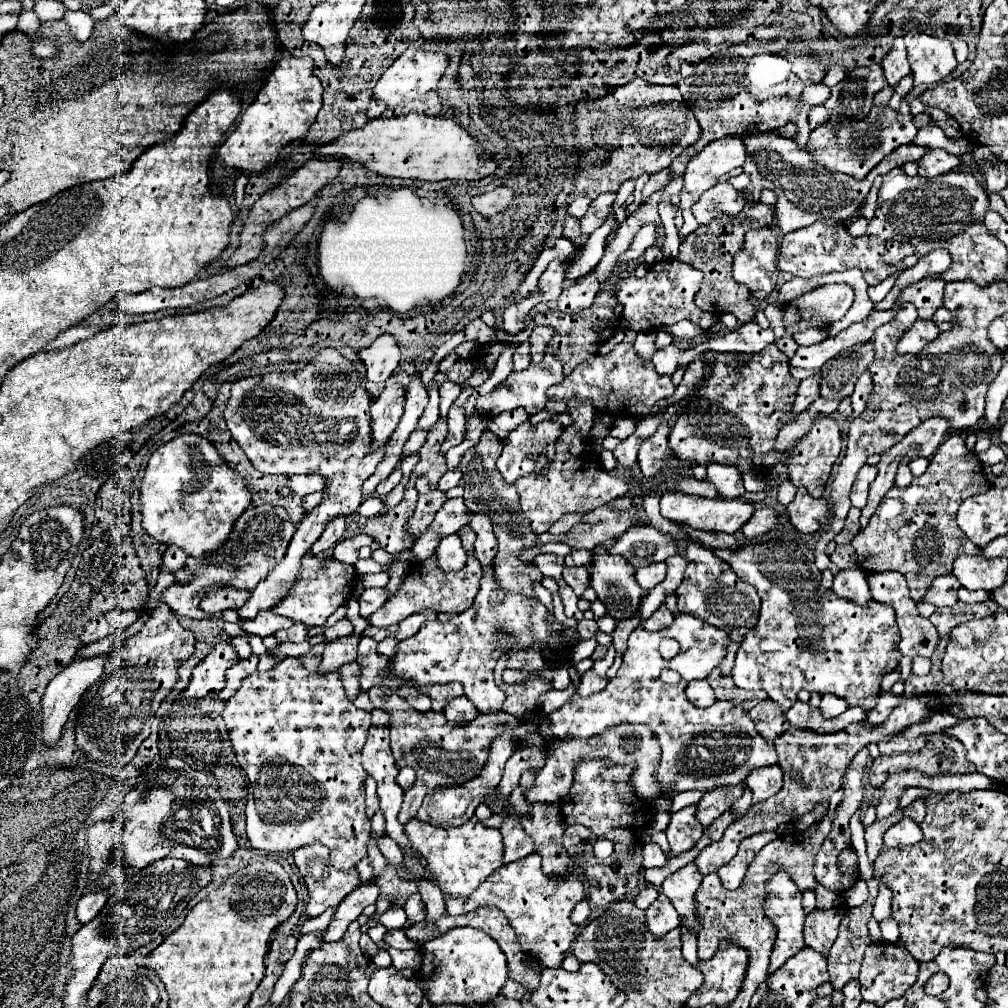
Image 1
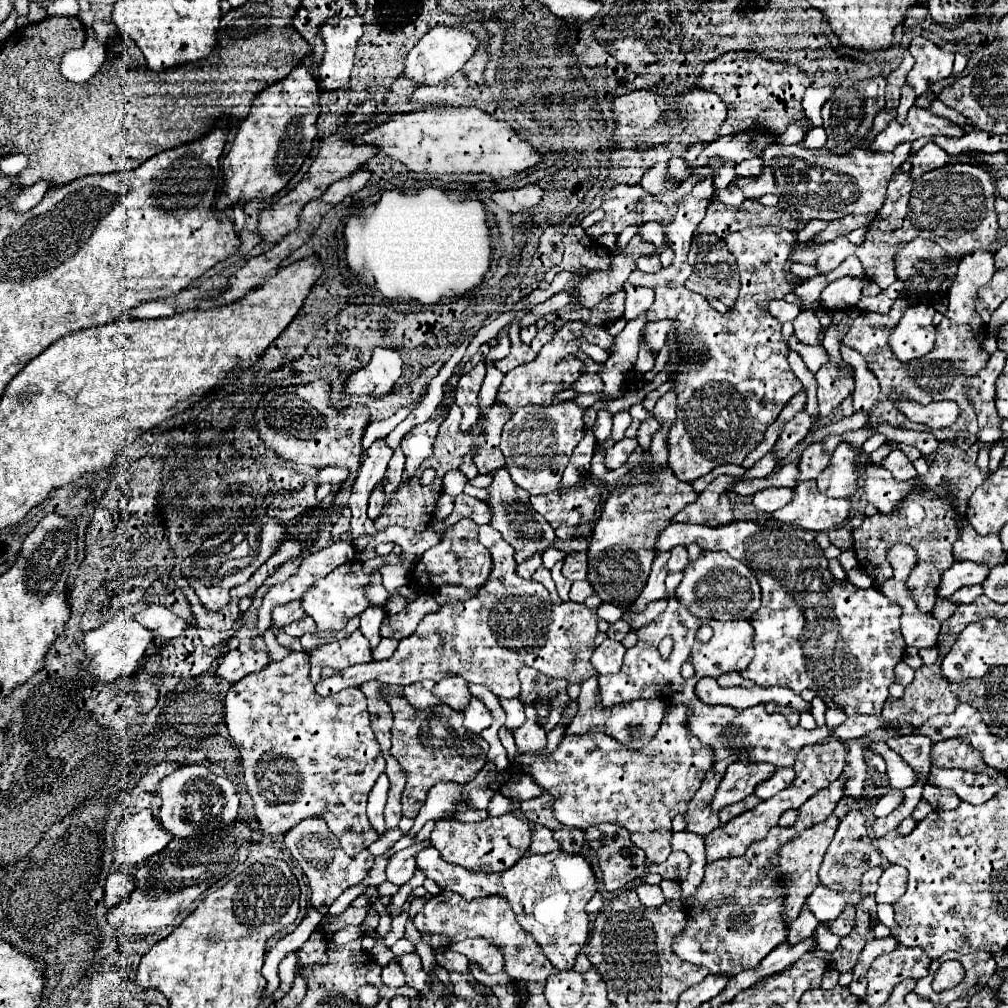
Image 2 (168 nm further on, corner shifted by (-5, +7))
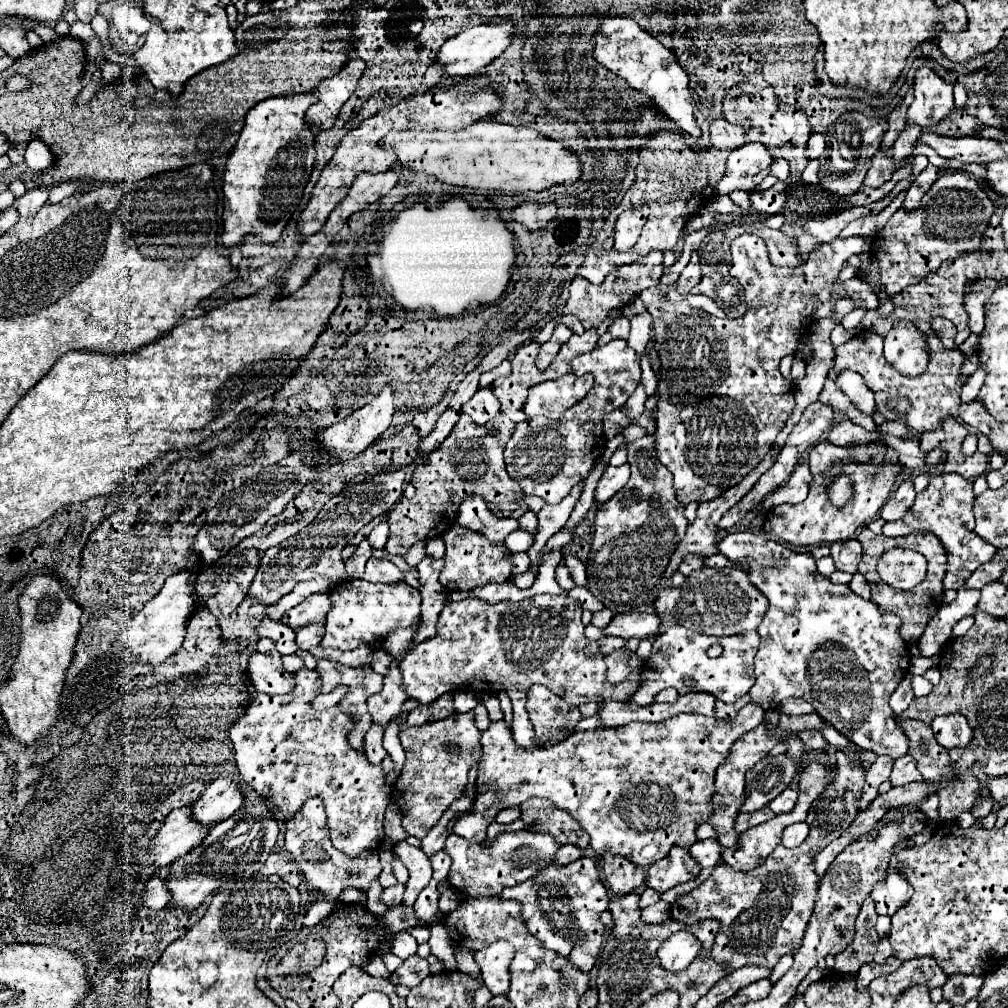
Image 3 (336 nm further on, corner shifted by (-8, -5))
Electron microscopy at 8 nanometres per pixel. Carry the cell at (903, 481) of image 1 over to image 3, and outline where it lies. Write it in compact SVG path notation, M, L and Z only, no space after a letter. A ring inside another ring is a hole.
M908 477L908 479L900 481L898 491L892 493L892 497L886 501L886 505L880 511L880 517L886 522L888 519L890 521L900 519L908 511L908 507L914 503L914 497L916 497L916 491L914 491L912 479Z

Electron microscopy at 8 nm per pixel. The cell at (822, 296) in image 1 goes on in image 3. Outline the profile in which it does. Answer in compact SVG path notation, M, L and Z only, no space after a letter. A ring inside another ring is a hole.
M848 297L838 299L836 307L834 307L834 321L840 323L852 309L854 309L854 299L848 299Z

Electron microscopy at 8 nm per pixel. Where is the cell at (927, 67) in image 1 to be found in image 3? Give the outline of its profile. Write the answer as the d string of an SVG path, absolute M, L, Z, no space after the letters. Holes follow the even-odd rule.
M920 67L914 75L914 101L908 107L908 121L930 127L950 115L954 109L952 83L936 75L930 67Z

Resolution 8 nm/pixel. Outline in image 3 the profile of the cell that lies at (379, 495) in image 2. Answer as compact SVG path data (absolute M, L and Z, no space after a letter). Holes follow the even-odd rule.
M382 521L372 529L372 533L368 535L368 541L374 549L382 549L386 545L386 539L388 539L388 523Z

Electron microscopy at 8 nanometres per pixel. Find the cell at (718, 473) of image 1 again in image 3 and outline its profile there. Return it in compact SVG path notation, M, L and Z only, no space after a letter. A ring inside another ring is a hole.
M808 463L798 465L796 471L790 475L788 483L784 483L774 493L770 493L762 501L762 507L770 509L770 507L776 507L780 503L802 503L808 495L810 481L812 481L812 475L810 475L810 469L808 469Z

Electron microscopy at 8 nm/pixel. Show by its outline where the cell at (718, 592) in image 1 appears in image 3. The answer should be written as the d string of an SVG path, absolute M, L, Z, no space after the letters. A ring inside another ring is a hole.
M702 567L692 571L682 587L660 589L654 605L656 613L662 617L662 631L666 631L672 623L678 623L704 635L722 637L756 629L768 609L768 599L764 599L764 595L750 583L748 573L738 567Z

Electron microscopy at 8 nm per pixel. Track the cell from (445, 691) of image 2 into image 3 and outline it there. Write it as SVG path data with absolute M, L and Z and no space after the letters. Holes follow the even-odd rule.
M476 705L476 709L474 709L474 721L476 721L476 727L482 731L482 729L486 729L488 725L490 725L490 719L488 719L488 711L486 711L486 707L484 705Z

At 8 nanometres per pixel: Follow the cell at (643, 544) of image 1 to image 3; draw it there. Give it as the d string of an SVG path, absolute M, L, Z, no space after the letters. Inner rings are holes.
M728 533L718 543L718 553L732 563L746 565L750 571L750 583L768 599L768 611L758 627L760 651L754 665L756 683L750 689L752 701L764 711L770 711L788 697L806 699L824 721L836 727L860 749L888 755L892 759L906 755L908 737L892 719L894 711L888 705L890 695L906 677L912 659L904 639L900 639L900 617L876 609L872 601L860 599L848 585L834 585L828 577L818 573L816 559L810 553L796 553L784 543L766 539L760 533Z

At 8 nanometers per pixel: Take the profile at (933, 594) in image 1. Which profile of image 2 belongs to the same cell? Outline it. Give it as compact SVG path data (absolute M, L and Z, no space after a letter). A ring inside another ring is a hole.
M957 561L945 575L941 577L941 583L937 587L939 597L951 597L957 589L965 585L977 585L983 583L989 575L987 565L977 565L973 561Z

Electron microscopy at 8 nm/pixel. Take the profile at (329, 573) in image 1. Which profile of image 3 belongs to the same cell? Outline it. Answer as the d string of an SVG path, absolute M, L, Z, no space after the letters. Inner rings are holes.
M348 579L332 589L332 611L326 615L326 633L322 647L334 647L340 651L352 651L360 643L372 643L378 637L386 637L396 627L410 627L420 621L420 593L406 583L370 583L364 579Z

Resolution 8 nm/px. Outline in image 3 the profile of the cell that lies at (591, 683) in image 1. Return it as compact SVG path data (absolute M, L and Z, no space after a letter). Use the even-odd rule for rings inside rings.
M618 649L618 651L612 651L608 657L606 657L606 679L608 683L612 685L618 685L626 679L626 675L630 673L630 667L628 667L628 651L626 649Z

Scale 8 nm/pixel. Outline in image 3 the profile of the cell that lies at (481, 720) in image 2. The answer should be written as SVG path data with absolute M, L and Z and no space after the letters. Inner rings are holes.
M754 702L745 705L732 721L680 713L660 723L628 723L616 729L576 731L568 739L548 749L522 749L512 741L510 729L504 721L490 723L490 727L482 731L480 739L484 753L478 765L474 811L456 821L454 833L472 843L482 843L486 839L486 829L498 811L516 807L530 797L542 797L552 801L562 811L568 811L568 815L572 815L580 827L584 827L584 831L590 835L590 847L596 853L612 851L640 867L654 865L656 861L664 859L674 845L688 849L696 841L694 829L700 823L706 823L712 813L710 803L716 769L728 757L732 743L763 722L764 713Z

